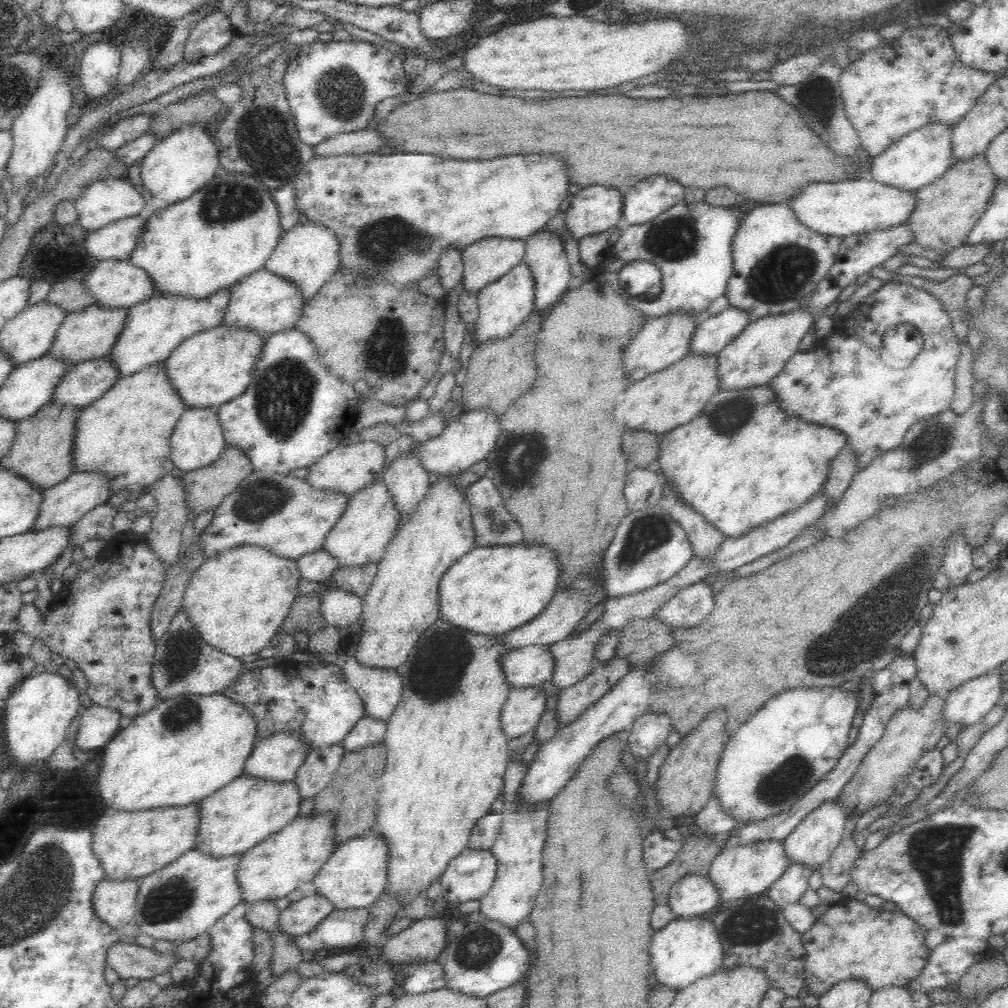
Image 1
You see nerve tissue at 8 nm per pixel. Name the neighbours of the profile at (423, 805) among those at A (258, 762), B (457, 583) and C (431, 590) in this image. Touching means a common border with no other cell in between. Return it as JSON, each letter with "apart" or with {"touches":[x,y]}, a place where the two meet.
{"A":"apart","B":{"touches":[469,630]},"C":{"touches":[415,644]}}

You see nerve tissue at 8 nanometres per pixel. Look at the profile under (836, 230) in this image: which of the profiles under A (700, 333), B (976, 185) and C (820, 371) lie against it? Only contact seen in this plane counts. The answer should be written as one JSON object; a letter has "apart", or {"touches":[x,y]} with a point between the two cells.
{"A":"apart","B":{"touches":[912,209]},"C":"apart"}

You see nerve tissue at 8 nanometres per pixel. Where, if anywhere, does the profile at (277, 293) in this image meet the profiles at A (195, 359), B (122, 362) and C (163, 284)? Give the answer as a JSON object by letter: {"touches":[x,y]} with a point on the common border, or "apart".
{"A":{"touches":[245,329]},"B":{"touches":[227,305]},"C":{"touches":[249,275]}}

